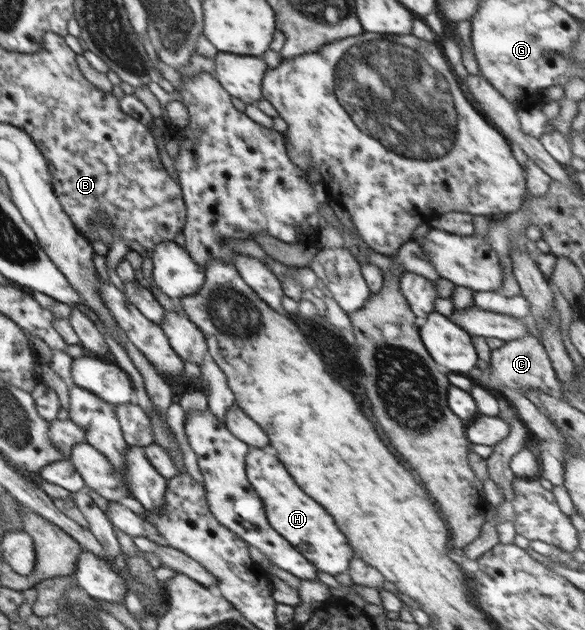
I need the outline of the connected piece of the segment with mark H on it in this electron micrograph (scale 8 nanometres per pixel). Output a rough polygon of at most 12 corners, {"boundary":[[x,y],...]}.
{"boundary":[[277,457],[246,475],[269,524],[319,571],[347,573],[347,538]]}

